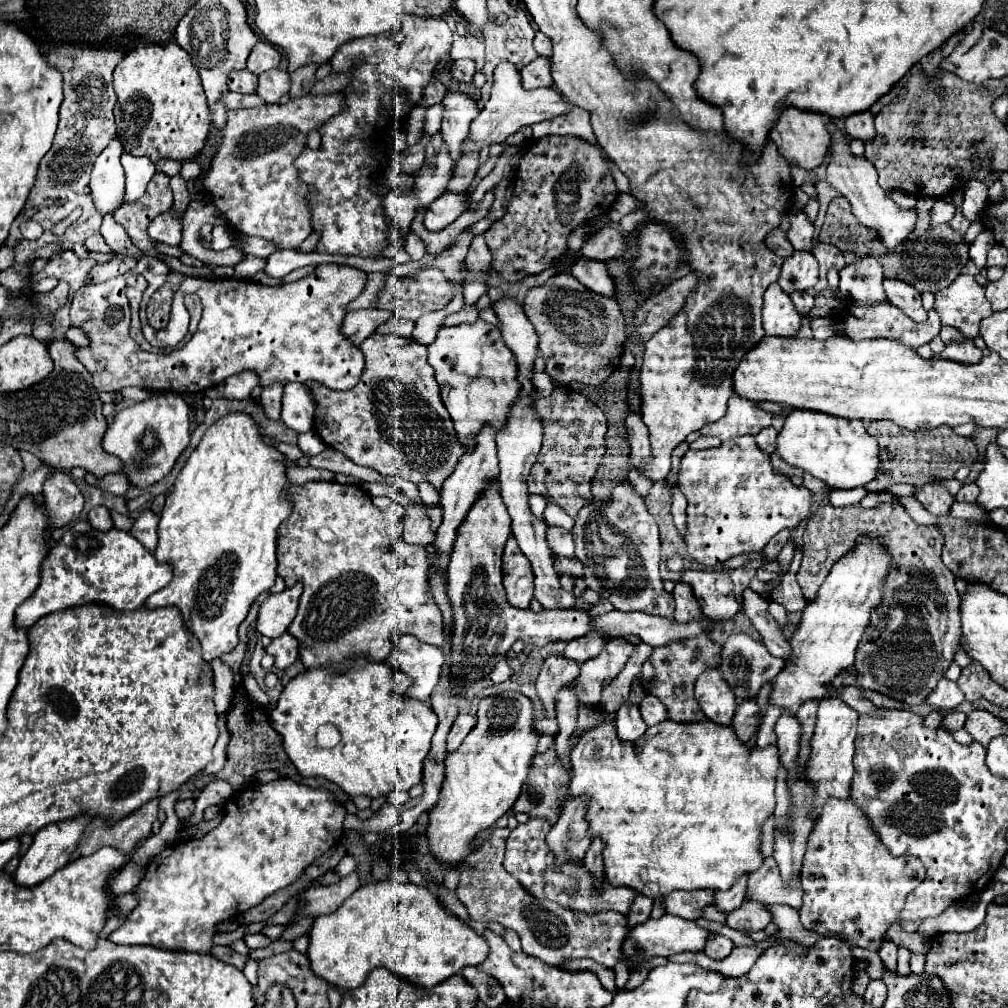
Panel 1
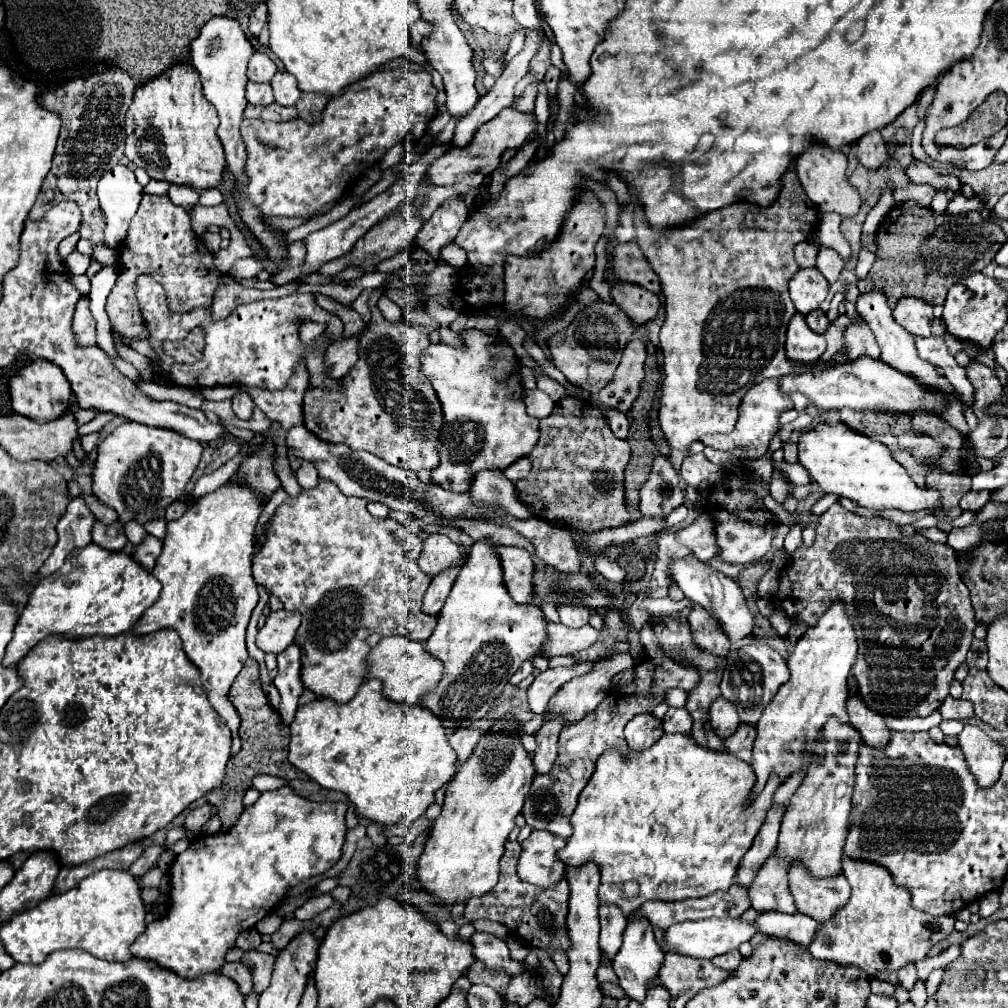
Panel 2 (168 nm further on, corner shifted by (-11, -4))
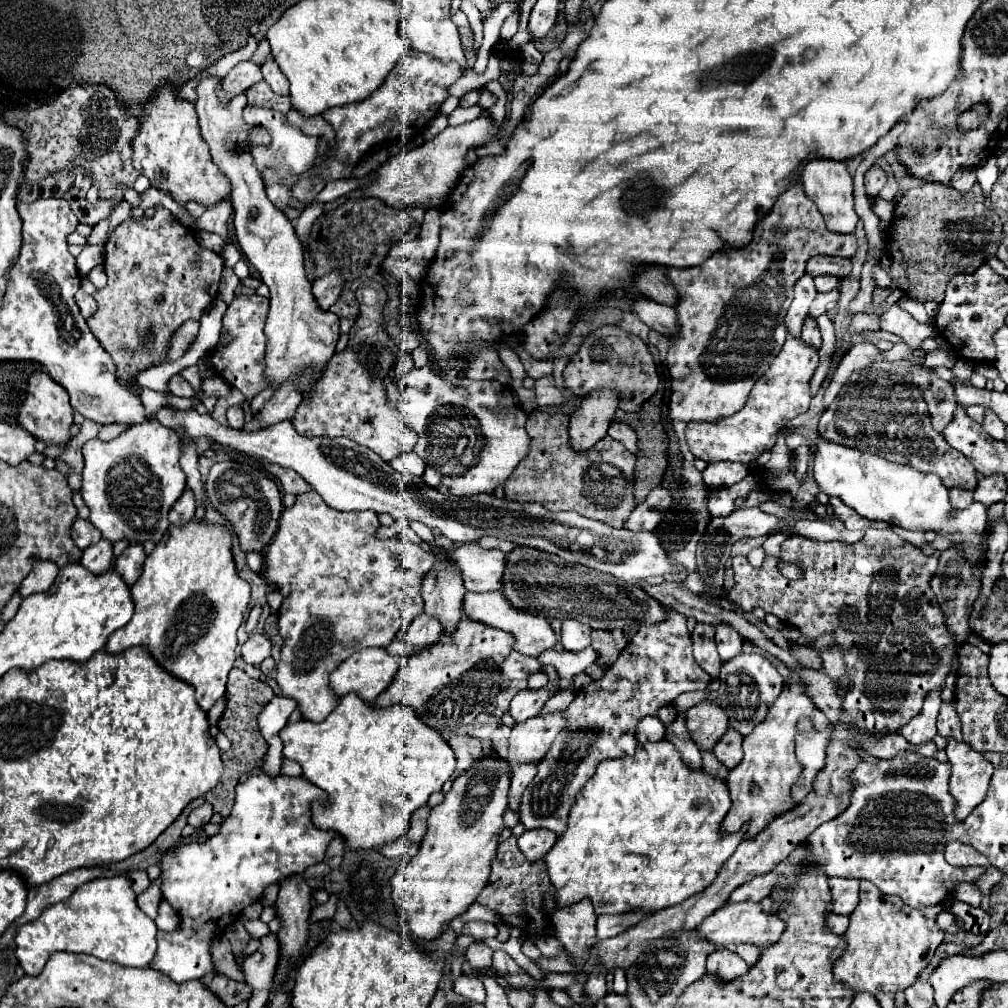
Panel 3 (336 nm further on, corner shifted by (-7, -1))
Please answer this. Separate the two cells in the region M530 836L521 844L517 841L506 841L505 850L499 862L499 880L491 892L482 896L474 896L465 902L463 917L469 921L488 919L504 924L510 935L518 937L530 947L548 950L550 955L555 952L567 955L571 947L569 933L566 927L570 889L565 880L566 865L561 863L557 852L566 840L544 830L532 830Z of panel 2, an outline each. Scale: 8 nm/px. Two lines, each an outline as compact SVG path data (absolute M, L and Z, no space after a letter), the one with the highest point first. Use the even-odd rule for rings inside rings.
M532 830L531 833L521 843L517 862L518 877L523 882L528 882L544 889L556 886L556 884L565 879L566 865L558 859L557 852L565 845L566 840L544 830Z
M506 841L505 850L499 862L499 880L491 892L482 896L474 896L465 902L463 917L469 921L488 919L504 924L510 935L518 937L530 947L548 950L550 955L555 952L567 955L571 947L566 927L570 889L566 880L551 886L540 888L523 882L517 873L517 862L521 844L517 841Z

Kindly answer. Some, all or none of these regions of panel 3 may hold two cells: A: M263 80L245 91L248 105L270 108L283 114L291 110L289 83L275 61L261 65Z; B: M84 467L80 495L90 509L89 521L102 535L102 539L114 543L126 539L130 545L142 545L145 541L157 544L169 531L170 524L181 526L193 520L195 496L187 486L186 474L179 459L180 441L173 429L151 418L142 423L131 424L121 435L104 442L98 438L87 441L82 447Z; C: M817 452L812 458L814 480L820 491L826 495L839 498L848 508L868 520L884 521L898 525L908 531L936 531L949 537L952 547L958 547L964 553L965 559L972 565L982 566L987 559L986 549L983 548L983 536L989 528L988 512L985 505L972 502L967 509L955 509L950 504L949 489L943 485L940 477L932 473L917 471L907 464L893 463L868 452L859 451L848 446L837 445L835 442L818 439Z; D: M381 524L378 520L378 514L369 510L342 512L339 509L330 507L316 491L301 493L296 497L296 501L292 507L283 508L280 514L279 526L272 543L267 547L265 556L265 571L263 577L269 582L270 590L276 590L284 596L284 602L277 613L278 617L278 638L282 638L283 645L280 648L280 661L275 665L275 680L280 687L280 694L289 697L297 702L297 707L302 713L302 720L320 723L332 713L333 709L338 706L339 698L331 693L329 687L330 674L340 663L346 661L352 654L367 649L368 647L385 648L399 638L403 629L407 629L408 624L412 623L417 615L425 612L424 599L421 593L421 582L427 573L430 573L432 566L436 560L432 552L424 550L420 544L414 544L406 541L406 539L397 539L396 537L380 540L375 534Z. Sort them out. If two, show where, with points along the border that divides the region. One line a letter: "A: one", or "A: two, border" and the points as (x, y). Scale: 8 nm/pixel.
A: two, border (262, 80), (277, 94), (288, 96)
B: two, border (187, 486), (169, 509), (168, 521), (170, 523)
C: one
D: one

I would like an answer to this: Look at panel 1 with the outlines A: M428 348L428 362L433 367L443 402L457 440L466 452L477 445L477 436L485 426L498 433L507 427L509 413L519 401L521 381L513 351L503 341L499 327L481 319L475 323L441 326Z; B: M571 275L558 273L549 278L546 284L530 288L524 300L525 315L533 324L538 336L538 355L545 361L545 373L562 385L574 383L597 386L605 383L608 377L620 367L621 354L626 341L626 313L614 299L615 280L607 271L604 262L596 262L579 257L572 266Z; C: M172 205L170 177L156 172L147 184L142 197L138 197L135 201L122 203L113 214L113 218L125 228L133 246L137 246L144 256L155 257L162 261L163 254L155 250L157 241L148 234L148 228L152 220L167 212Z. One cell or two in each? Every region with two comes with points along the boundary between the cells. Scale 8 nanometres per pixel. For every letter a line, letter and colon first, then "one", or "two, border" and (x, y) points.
A: one
B: two, border (571, 275), (590, 291), (613, 298)
C: one

